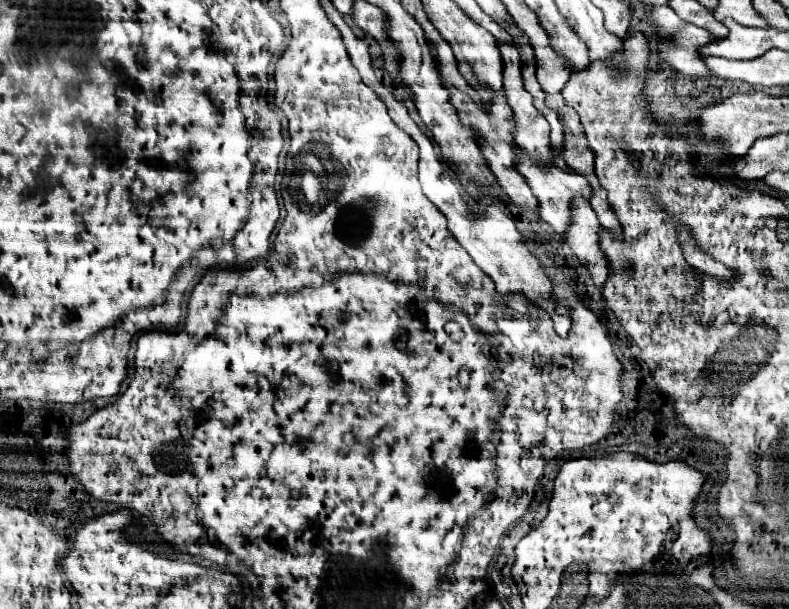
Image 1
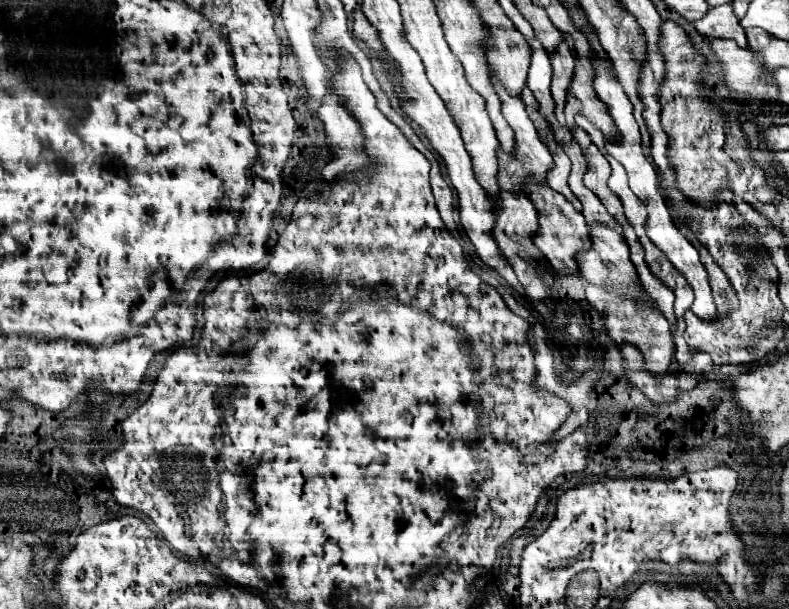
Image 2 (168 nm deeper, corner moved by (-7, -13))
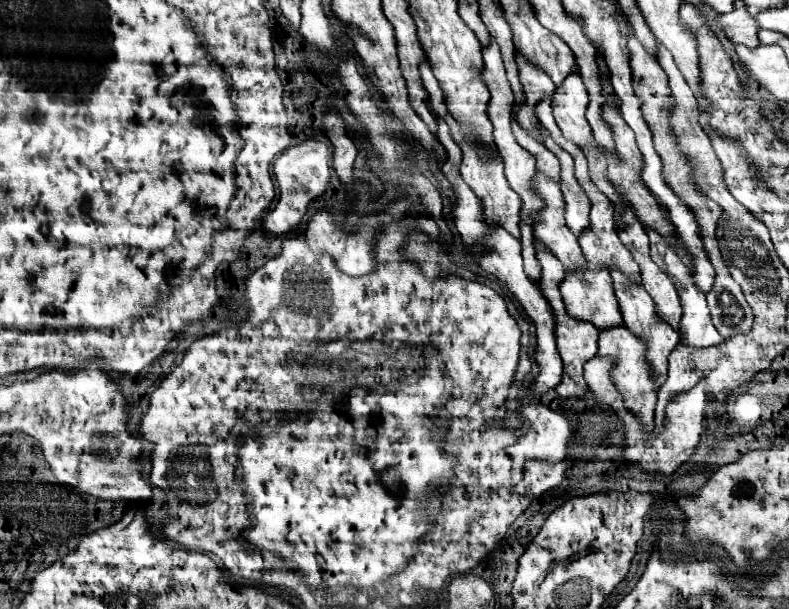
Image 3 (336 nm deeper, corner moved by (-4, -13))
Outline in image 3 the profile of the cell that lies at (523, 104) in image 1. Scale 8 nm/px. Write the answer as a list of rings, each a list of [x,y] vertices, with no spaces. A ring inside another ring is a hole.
[[[545,130],[543,136],[547,138],[547,148],[559,158],[561,162],[561,190],[565,196],[565,218],[567,218],[567,226],[569,230],[579,236],[579,232],[583,232],[583,228],[587,228],[587,224],[591,224],[589,220],[589,210],[591,210],[591,200],[587,200],[587,194],[583,192],[583,188],[579,188],[579,182],[575,180],[573,174],[573,160],[571,156],[559,148],[551,138],[549,132]]]

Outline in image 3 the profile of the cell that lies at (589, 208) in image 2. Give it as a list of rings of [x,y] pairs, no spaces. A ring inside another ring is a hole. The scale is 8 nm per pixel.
[[[543,100],[543,102],[537,106],[537,116],[539,116],[541,124],[549,130],[551,138],[553,138],[557,144],[561,144],[561,146],[573,156],[573,160],[575,160],[575,176],[577,176],[579,184],[583,186],[583,190],[587,192],[587,196],[591,198],[591,202],[593,202],[593,208],[591,208],[591,230],[587,230],[587,232],[583,232],[583,234],[579,236],[579,244],[581,244],[581,250],[583,250],[585,260],[591,262],[591,264],[599,264],[599,268],[607,268],[607,270],[611,270],[611,264],[615,264],[615,268],[623,268],[623,272],[627,272],[627,276],[631,276],[631,280],[639,280],[639,266],[635,264],[631,252],[623,246],[623,242],[619,240],[619,236],[617,236],[617,232],[615,232],[613,204],[611,204],[611,202],[607,200],[607,196],[603,196],[603,194],[599,192],[599,188],[595,188],[595,184],[589,180],[589,174],[587,174],[587,156],[585,156],[583,148],[579,148],[579,146],[575,146],[575,144],[571,144],[571,142],[567,142],[567,140],[563,138],[563,134],[559,132],[559,126],[555,124],[553,112],[551,112],[551,100]]]

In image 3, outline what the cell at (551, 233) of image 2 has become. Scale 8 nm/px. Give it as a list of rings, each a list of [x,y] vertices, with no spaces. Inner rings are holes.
[[[593,266],[591,270],[567,272],[565,280],[561,282],[561,294],[563,294],[567,314],[577,320],[591,322],[597,330],[623,324],[623,316],[619,316],[619,304],[615,304],[615,288],[611,288],[609,272],[601,272],[599,268]]]

